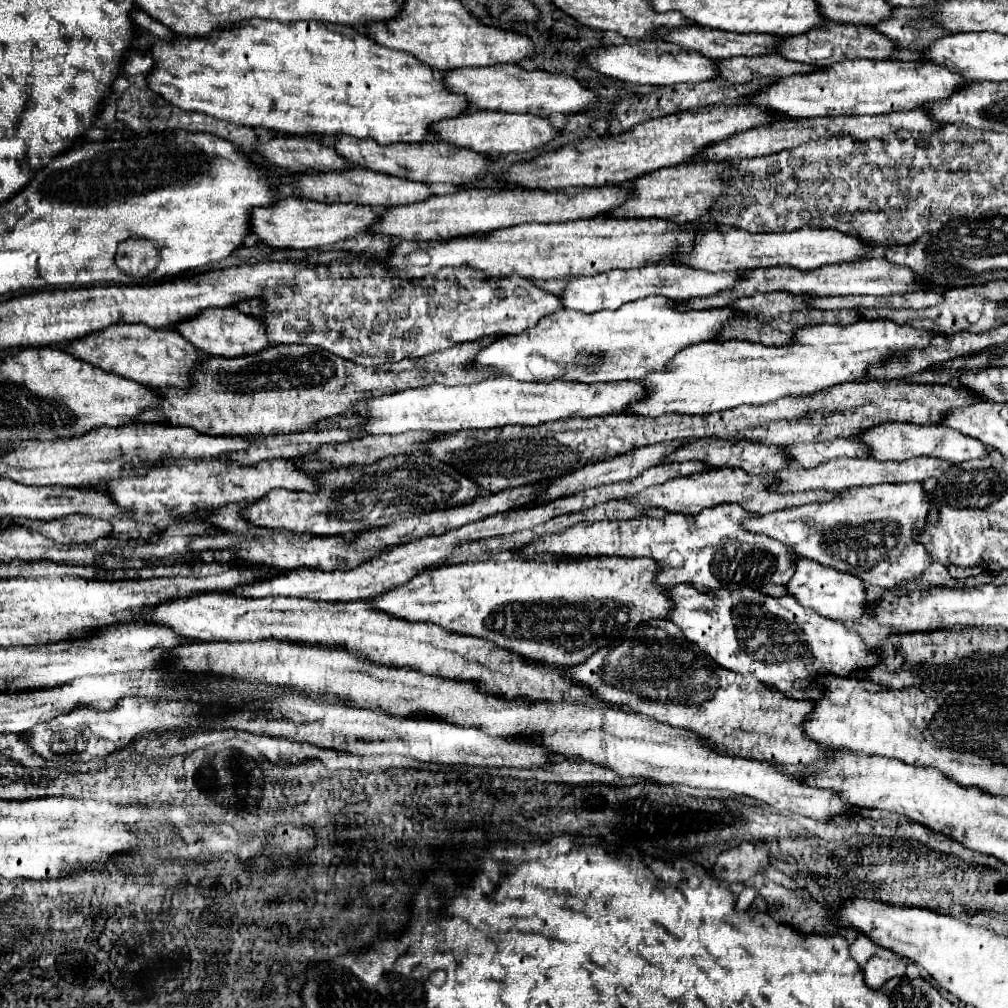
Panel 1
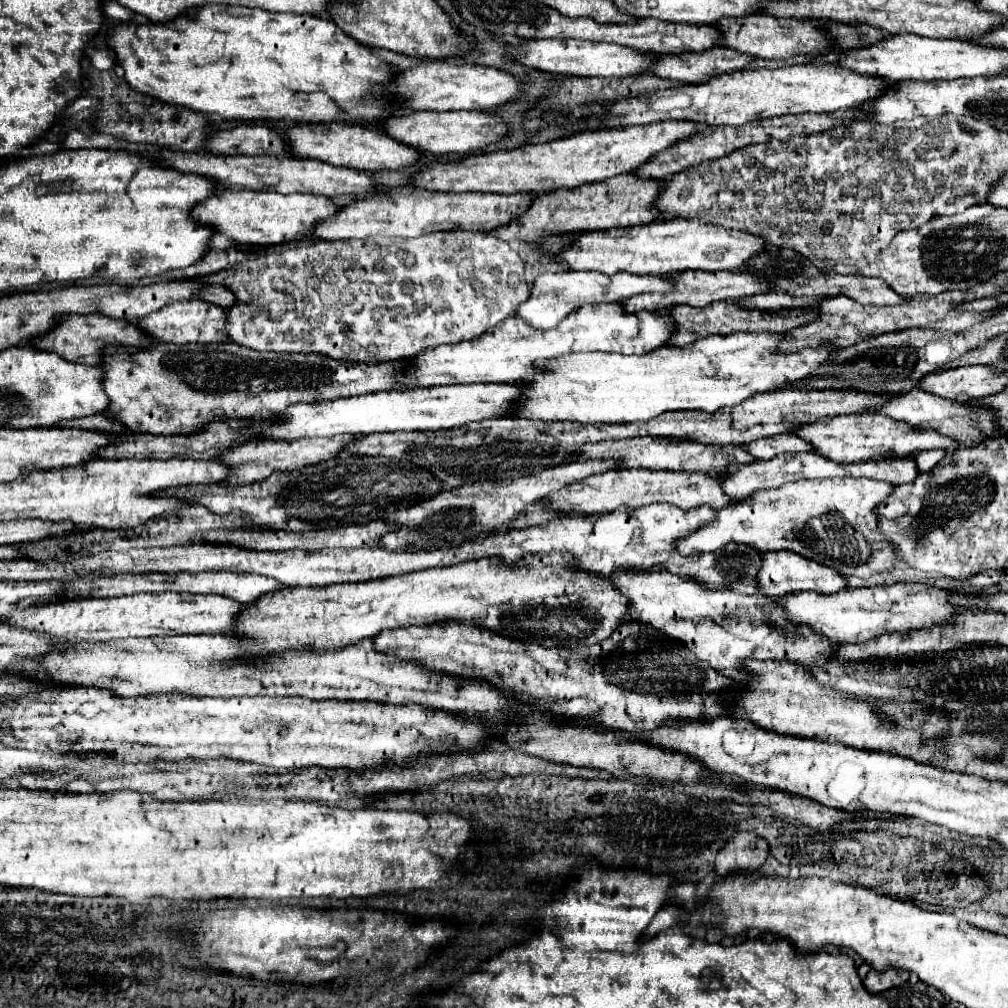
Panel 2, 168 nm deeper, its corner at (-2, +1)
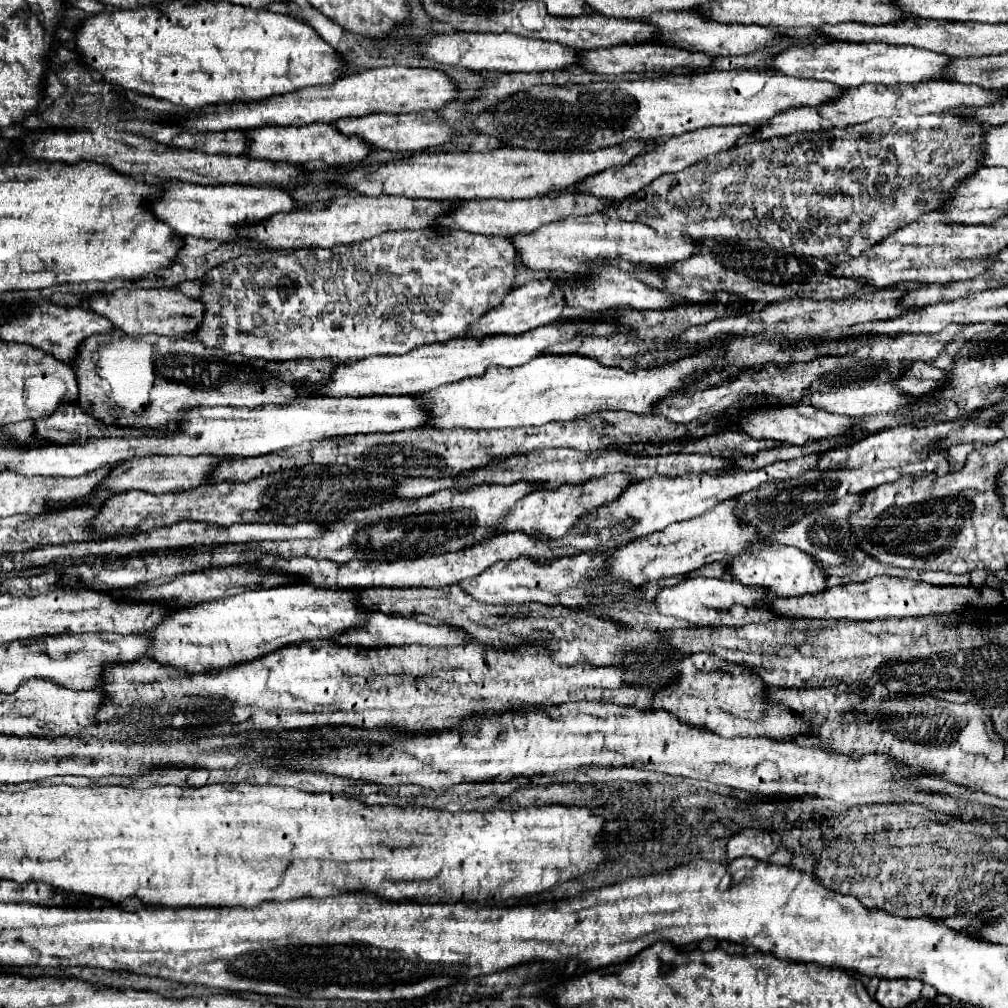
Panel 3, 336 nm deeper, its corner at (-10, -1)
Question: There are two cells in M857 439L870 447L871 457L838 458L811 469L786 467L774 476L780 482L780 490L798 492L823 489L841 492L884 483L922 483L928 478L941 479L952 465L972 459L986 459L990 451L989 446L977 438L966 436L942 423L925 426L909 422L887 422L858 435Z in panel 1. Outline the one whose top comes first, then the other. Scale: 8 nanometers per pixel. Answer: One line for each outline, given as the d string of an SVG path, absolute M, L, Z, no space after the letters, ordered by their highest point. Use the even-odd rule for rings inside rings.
M887 422L858 435L857 439L870 447L871 458L880 461L903 462L922 456L947 460L952 465L957 465L972 459L986 459L990 451L989 446L977 438L966 436L942 423L925 426L909 422Z
M917 457L914 459L898 461L880 461L875 458L838 458L821 463L811 469L786 467L785 470L776 472L774 478L780 482L780 490L784 492L798 492L805 490L831 490L843 491L851 488L873 487L877 484L901 484L918 482L922 483L928 478L941 479L952 467L947 460L934 459L934 457Z

